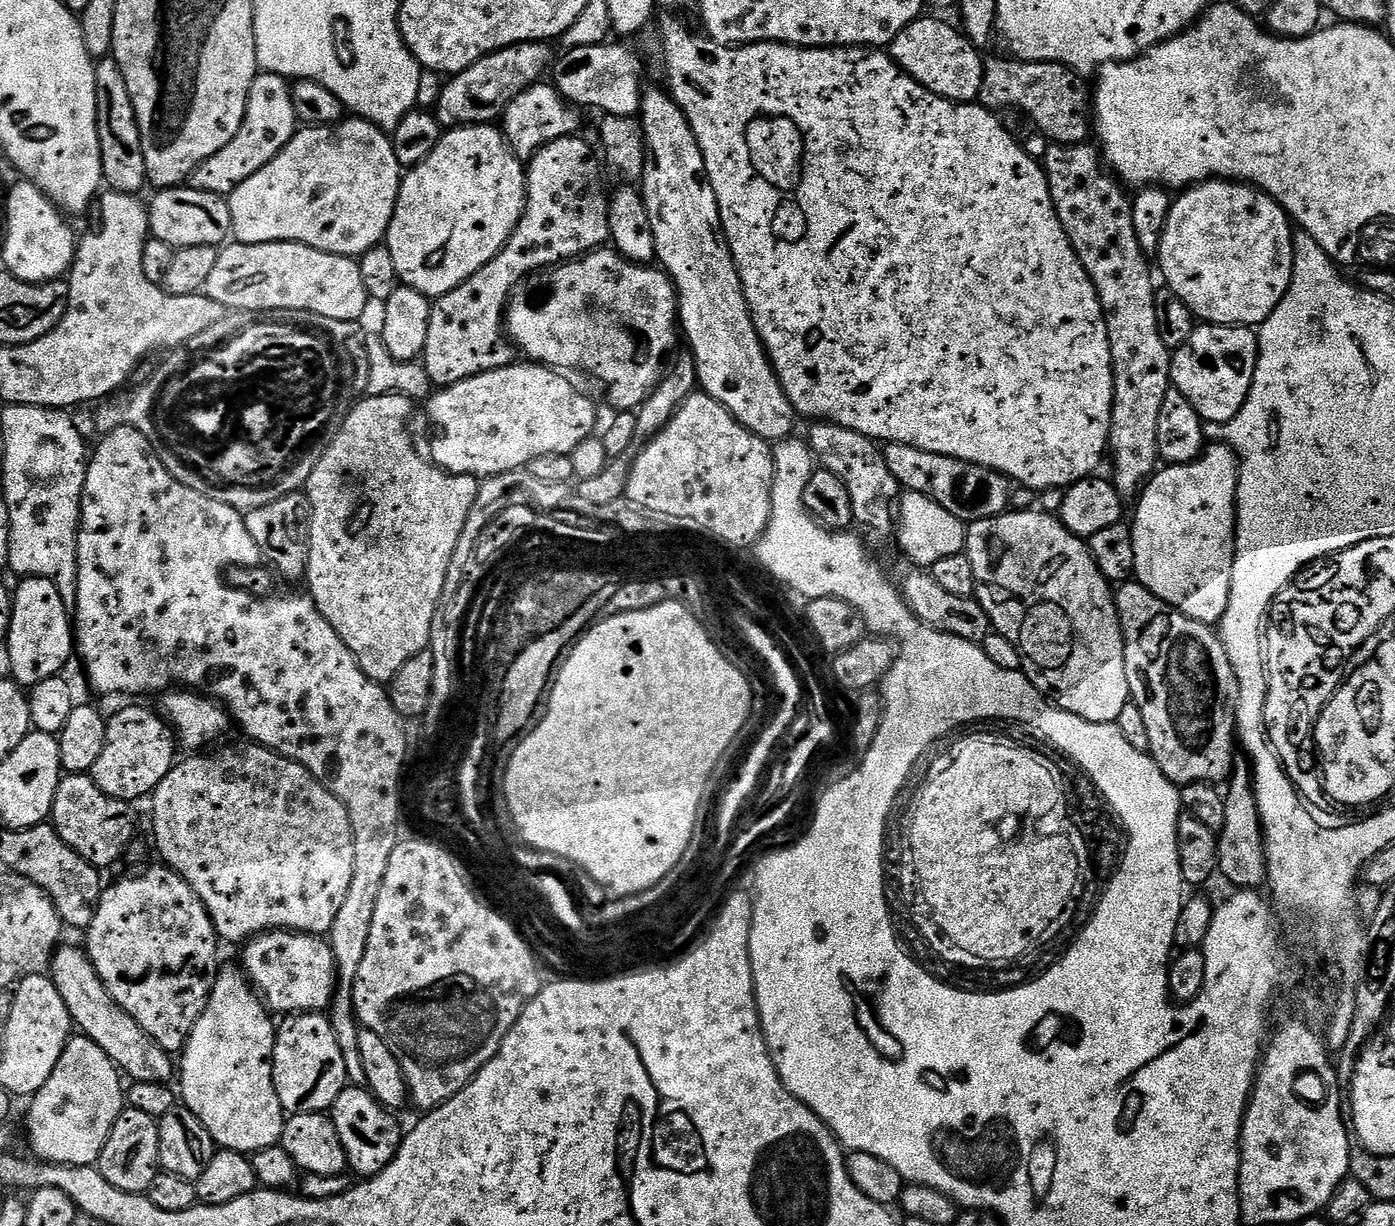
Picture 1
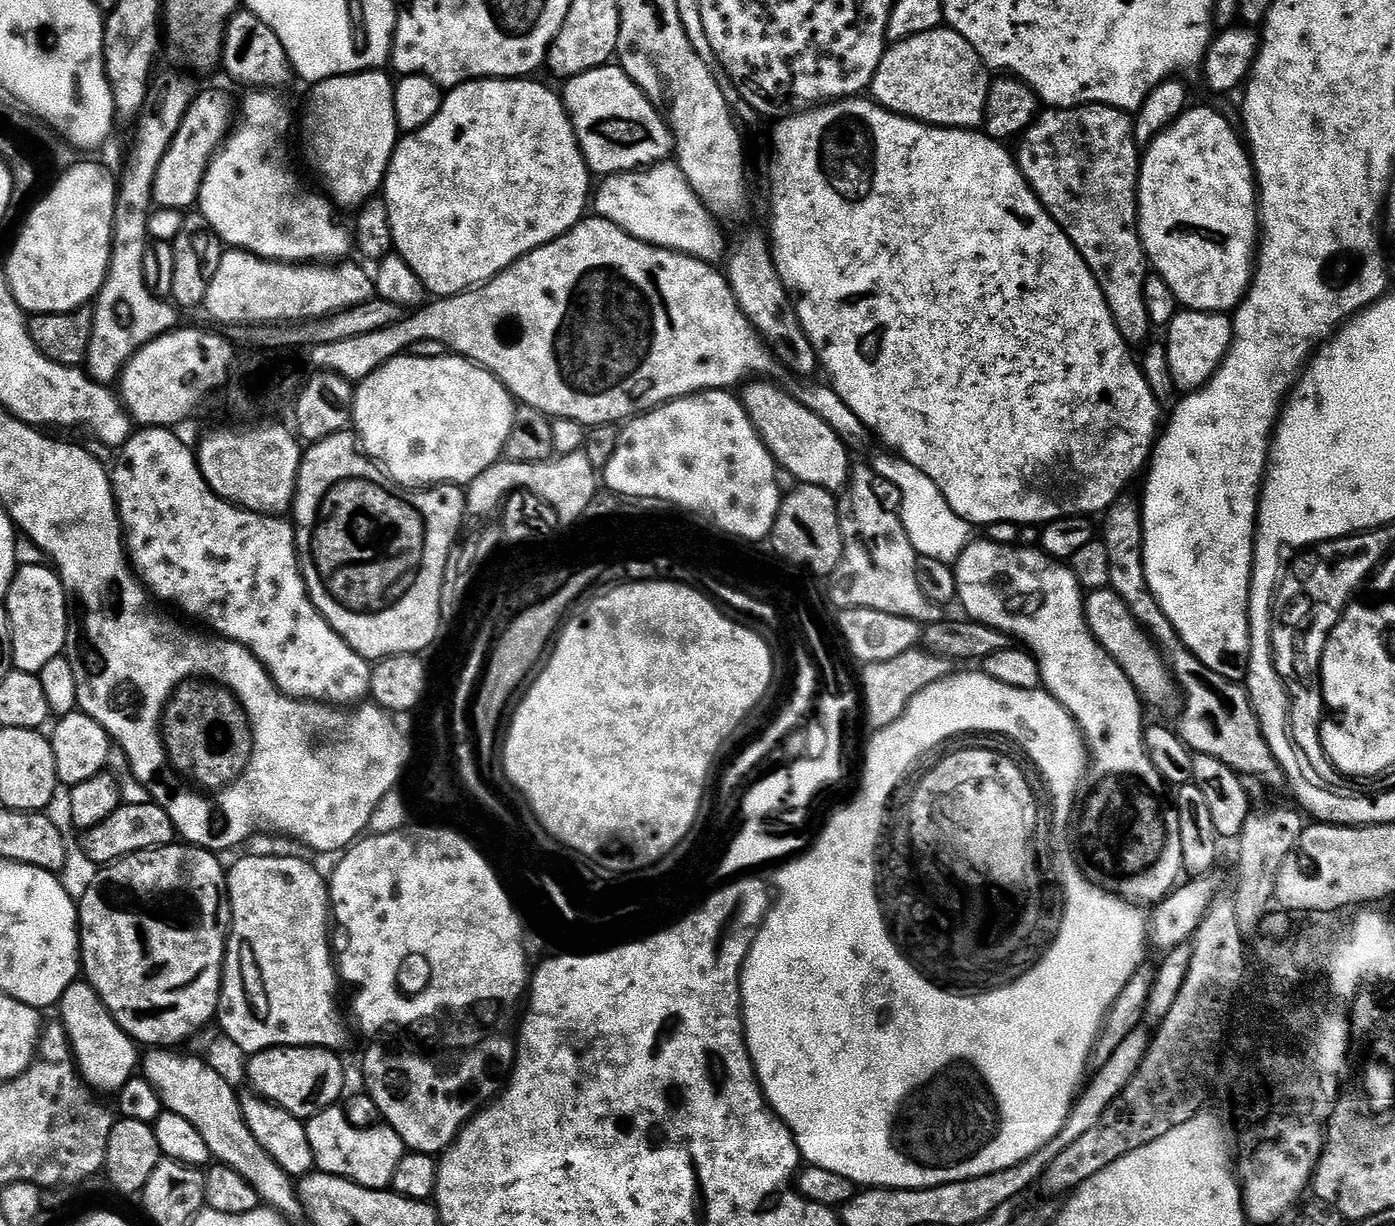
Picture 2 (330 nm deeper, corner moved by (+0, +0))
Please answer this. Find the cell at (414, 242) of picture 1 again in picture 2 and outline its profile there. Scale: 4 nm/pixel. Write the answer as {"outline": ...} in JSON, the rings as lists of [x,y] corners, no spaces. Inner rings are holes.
{"outline":[[[532,78],[467,80],[445,95],[438,114],[426,128],[407,133],[396,145],[392,161],[388,163],[388,173],[385,175],[382,189],[382,199],[390,210],[392,242],[395,251],[409,264],[411,270],[414,270],[414,274],[421,279],[433,297],[458,296],[461,292],[487,284],[528,252],[557,240],[559,236],[565,236],[575,224],[585,219],[587,212],[584,211],[587,208],[589,210],[590,197],[594,192],[593,173],[580,153],[580,146],[576,142],[572,123],[568,120],[568,112],[564,109],[561,93],[551,92],[546,85],[535,84],[534,81]]]}

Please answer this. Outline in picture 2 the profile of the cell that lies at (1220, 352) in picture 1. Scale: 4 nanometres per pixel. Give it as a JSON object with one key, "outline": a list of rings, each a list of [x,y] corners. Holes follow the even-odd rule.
{"outline":[[[1180,310],[1168,328],[1168,340],[1166,339],[1170,374],[1177,389],[1188,394],[1203,389],[1224,363],[1224,357],[1232,346],[1233,335],[1234,324],[1227,315],[1219,312]]]}

